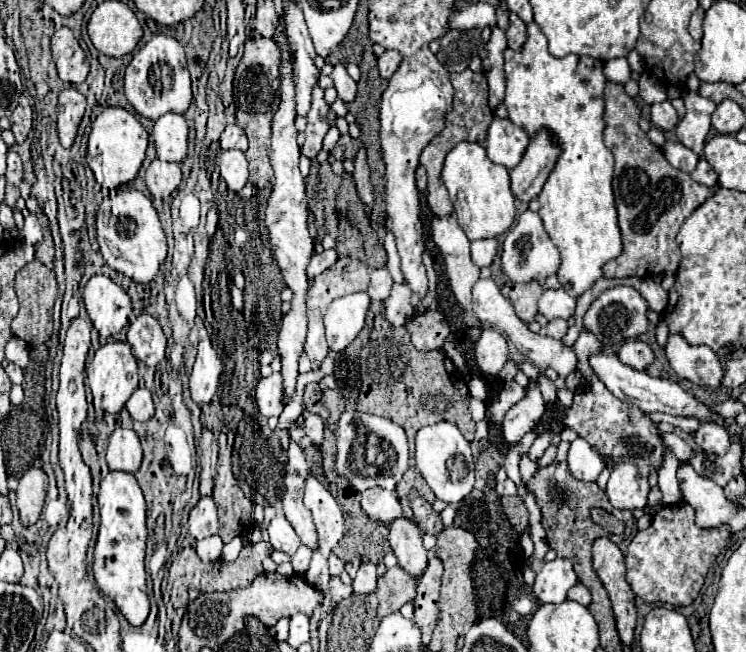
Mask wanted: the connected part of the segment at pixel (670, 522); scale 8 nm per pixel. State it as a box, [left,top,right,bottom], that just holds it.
[627,503,729,607]

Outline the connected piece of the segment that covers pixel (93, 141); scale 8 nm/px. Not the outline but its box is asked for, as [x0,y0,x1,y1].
[87,107,147,187]

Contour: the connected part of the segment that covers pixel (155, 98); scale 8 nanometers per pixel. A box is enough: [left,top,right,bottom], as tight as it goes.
[125,35,191,119]

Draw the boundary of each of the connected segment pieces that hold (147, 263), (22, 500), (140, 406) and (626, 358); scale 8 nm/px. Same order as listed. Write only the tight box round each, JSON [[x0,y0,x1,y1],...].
[[97,187,167,283],[17,467,47,527],[125,387,155,421],[617,339,653,371]]

